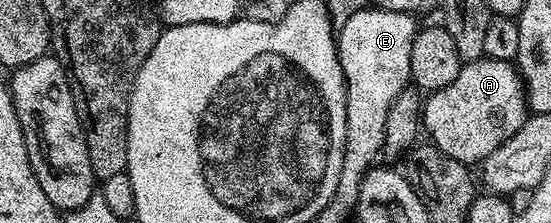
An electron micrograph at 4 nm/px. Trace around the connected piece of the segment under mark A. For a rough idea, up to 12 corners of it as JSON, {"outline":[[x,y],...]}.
{"outline":[[464,62],[423,101],[443,155],[481,163],[526,116],[516,64]]}

